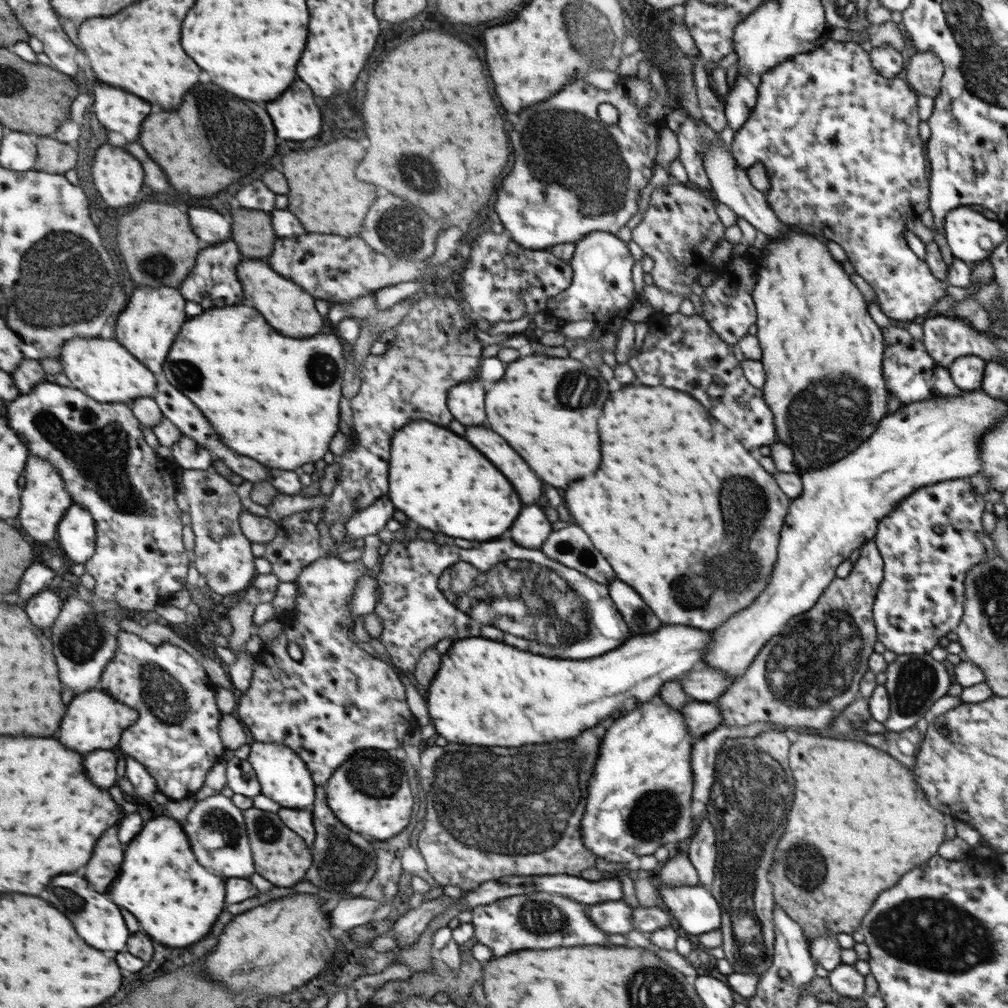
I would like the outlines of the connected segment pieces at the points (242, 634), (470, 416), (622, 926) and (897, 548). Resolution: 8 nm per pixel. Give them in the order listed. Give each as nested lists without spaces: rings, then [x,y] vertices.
[[[239,601],[228,612],[228,619],[233,623],[234,633],[227,638],[228,649],[237,657],[245,642],[251,640],[254,634],[254,614],[256,604],[247,601]]]
[[[468,380],[452,386],[448,391],[447,406],[453,418],[463,426],[485,424],[483,386],[477,380]]]
[[[607,901],[593,906],[593,920],[597,920],[597,928],[608,934],[623,934],[635,930],[630,921],[632,908],[622,901]]]
[[[961,478],[945,480],[936,484],[931,484],[928,487],[922,487],[913,491],[911,495],[906,496],[903,500],[893,507],[891,514],[884,516],[877,527],[877,534],[874,535],[875,545],[882,558],[882,579],[877,587],[873,602],[872,602],[872,619],[876,628],[876,640],[879,640],[887,650],[891,650],[896,655],[909,653],[927,653],[933,647],[937,646],[937,641],[947,632],[953,632],[962,615],[962,602],[964,599],[963,581],[965,580],[966,572],[975,567],[976,564],[983,563],[987,559],[996,558],[997,552],[991,544],[991,540],[985,536],[985,530],[981,528],[981,514],[983,514],[983,506],[985,502],[981,500],[981,496],[977,498],[977,494],[971,492],[971,486],[967,482],[963,482]]]

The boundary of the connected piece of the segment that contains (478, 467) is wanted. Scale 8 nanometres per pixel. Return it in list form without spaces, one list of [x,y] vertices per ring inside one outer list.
[[[411,422],[393,436],[389,500],[419,528],[463,540],[501,536],[519,514],[519,498],[503,474],[467,440],[429,422]]]

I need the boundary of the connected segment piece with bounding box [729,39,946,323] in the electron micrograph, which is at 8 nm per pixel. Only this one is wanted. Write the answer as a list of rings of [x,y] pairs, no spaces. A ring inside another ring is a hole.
[[[827,39],[820,47],[813,51],[801,53],[793,56],[789,60],[773,66],[769,72],[758,76],[756,87],[756,101],[748,114],[747,120],[734,132],[733,140],[729,146],[729,152],[736,159],[736,163],[744,170],[761,164],[765,168],[765,174],[769,182],[767,191],[768,205],[771,206],[772,212],[776,214],[780,222],[785,226],[793,225],[801,232],[812,233],[813,236],[823,240],[829,240],[831,245],[836,247],[839,253],[851,263],[855,273],[872,288],[876,296],[876,303],[880,311],[893,320],[894,323],[912,321],[913,318],[925,314],[933,302],[946,295],[946,282],[937,280],[932,276],[931,270],[911,249],[905,246],[903,240],[903,230],[905,222],[919,218],[919,216],[928,209],[927,192],[927,162],[923,154],[923,142],[917,136],[917,96],[912,87],[907,86],[901,78],[881,78],[880,74],[870,65],[868,53],[861,49],[858,43],[854,42],[837,42]]]

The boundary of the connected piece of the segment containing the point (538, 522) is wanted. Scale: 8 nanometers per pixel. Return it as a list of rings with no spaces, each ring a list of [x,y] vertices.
[[[527,506],[521,516],[517,516],[517,524],[513,524],[511,540],[523,548],[539,548],[549,536],[551,526],[545,514],[537,506]]]

